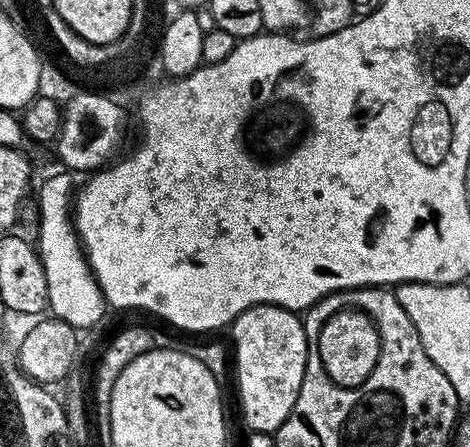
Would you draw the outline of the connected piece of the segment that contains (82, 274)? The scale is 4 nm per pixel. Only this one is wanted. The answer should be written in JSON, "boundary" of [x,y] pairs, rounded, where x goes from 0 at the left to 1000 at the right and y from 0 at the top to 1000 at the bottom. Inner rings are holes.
{"boundary":[[[134,391],[102,394],[85,412],[81,562],[98,604],[109,705],[164,738],[177,738],[200,732],[219,711],[226,673],[213,633],[196,615],[196,600],[187,593],[187,577],[157,508],[155,396]]]}

